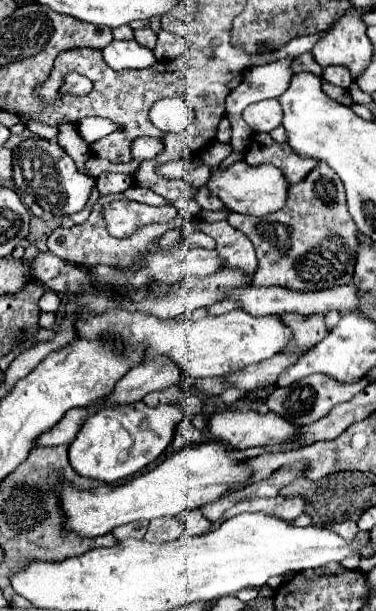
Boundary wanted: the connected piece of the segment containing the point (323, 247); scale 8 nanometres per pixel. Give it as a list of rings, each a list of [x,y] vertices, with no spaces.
[[[319,162],[303,182],[293,184],[289,188],[287,202],[281,210],[261,218],[229,212],[227,220],[231,222],[233,228],[241,230],[257,250],[259,268],[252,278],[255,286],[289,286],[293,290],[325,290],[325,288],[353,282],[353,262],[357,262],[357,246],[359,246],[357,226],[351,214],[347,212],[343,184],[339,176],[325,162]]]

